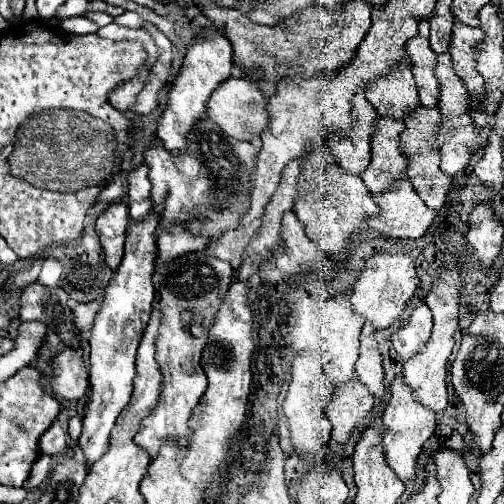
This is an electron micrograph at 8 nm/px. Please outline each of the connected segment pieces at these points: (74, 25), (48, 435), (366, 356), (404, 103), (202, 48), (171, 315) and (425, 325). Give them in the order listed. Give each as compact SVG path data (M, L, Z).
M74 16L74 18L60 20L60 28L64 32L70 32L70 34L92 34L92 32L98 32L98 24L94 24L92 20L84 18L84 16Z
M54 420L40 438L40 452L50 456L60 456L60 454L66 454L66 450L68 450L66 430L60 420Z
M364 324L360 334L360 360L356 366L356 374L364 386L372 392L376 402L382 402L386 388L384 388L384 370L382 370L382 356L378 344L374 340L374 328Z
M412 70L402 72L402 76L390 76L390 80L378 80L378 84L366 92L366 98L376 108L378 116L394 120L404 120L406 112L420 106Z
M210 30L208 36L202 42L196 42L188 48L184 66L180 68L180 74L174 78L170 88L170 100L168 106L158 122L158 140L168 152L184 152L188 134L194 130L196 122L206 120L206 104L212 96L212 92L232 76L232 46L224 40L224 36L218 30Z
M190 252L178 256L164 266L166 276L160 282L162 296L162 322L156 338L156 358L164 374L162 404L142 420L142 428L136 434L138 446L146 448L148 458L156 458L164 444L176 442L180 448L186 448L192 438L192 428L188 426L192 410L198 406L202 394L206 392L206 374L200 366L202 350L208 342L210 324L214 324L216 312L226 296L230 286L232 268L222 260L210 260L206 252Z
M420 304L412 312L408 324L392 336L392 344L398 352L398 356L402 358L402 362L418 356L418 352L420 352L418 348L424 348L430 340L432 326L434 326L434 320L432 320L430 308L426 304Z

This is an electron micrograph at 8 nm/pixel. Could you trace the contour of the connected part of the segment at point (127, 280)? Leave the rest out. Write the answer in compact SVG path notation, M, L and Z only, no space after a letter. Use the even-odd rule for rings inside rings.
M150 212L146 224L132 224L126 236L126 254L114 280L106 288L106 298L96 314L92 336L90 336L90 394L84 412L84 430L78 438L78 446L84 450L88 468L94 466L110 448L110 432L116 424L118 414L130 400L132 380L136 376L136 350L146 330L152 300L154 300L154 230L158 226L158 216Z

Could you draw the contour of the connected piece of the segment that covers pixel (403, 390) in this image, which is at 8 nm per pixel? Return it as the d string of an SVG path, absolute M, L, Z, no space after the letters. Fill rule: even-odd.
M396 378L390 386L392 398L390 404L384 410L382 422L384 422L384 436L382 436L382 448L384 448L384 456L388 466L392 468L392 472L410 488L416 480L416 458L422 450L422 444L432 436L432 432L436 430L436 416L434 412L430 412L428 408L422 408L422 404L418 404L410 392L410 388L406 388L406 382Z

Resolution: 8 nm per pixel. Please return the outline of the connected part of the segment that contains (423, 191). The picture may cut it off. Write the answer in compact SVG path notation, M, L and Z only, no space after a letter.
M420 108L418 112L414 112L414 118L410 116L410 120L406 120L404 124L406 130L402 132L402 146L404 146L404 154L410 158L408 178L414 190L418 192L418 196L422 196L422 200L426 202L426 206L440 210L452 190L452 178L440 170L440 148L436 146L442 114L436 108Z

